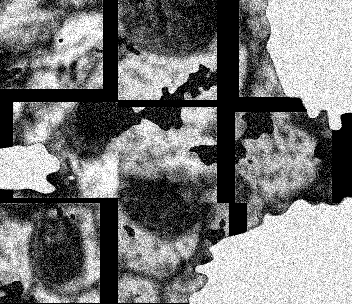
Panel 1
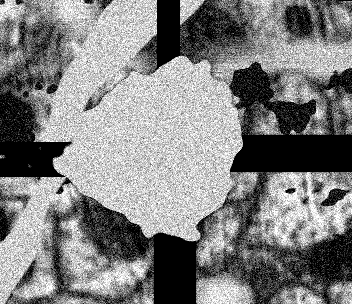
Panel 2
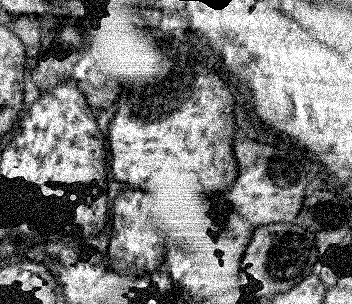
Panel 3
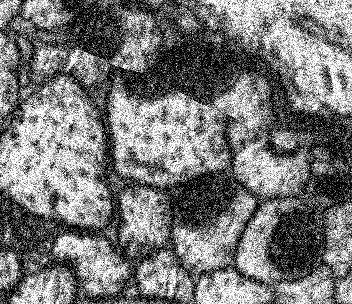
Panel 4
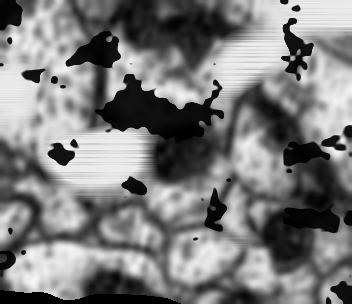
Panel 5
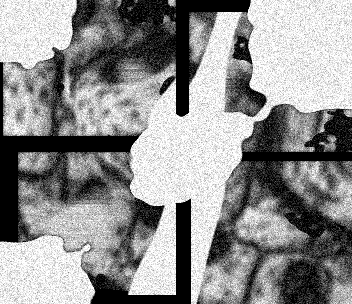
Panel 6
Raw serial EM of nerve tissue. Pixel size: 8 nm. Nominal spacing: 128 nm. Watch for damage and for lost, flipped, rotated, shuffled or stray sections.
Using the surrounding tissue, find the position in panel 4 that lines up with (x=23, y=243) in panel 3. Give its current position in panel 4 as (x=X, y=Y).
(x=41, y=243)

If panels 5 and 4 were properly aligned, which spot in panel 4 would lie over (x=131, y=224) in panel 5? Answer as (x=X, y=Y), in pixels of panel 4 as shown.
(x=162, y=271)

